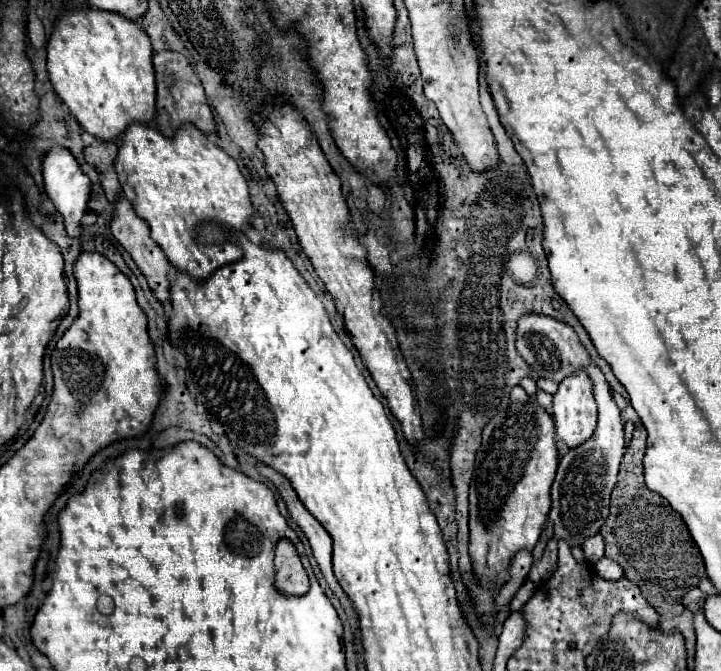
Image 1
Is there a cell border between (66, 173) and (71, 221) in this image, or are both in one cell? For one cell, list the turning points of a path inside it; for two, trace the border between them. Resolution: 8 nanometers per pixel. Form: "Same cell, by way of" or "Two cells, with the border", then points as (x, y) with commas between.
Same cell, by way of (76, 216)

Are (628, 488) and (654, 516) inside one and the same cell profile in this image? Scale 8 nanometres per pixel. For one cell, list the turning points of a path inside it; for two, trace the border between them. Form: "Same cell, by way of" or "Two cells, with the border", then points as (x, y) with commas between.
Same cell, by way of (632, 508)

